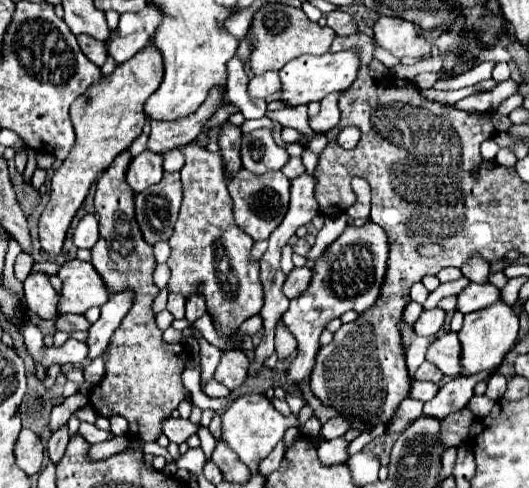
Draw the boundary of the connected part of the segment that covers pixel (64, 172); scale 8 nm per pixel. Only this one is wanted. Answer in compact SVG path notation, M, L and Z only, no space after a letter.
M148 45L140 53L136 53L126 63L118 65L112 75L108 75L100 85L92 85L88 93L82 93L76 103L72 103L72 123L76 129L76 145L68 159L54 171L50 185L50 201L40 215L38 235L40 245L50 257L58 257L62 253L62 245L70 223L80 209L82 201L88 195L90 185L102 173L118 153L128 149L132 141L142 133L146 123L144 101L158 89L162 81L162 61L160 53L156 53L154 45Z

